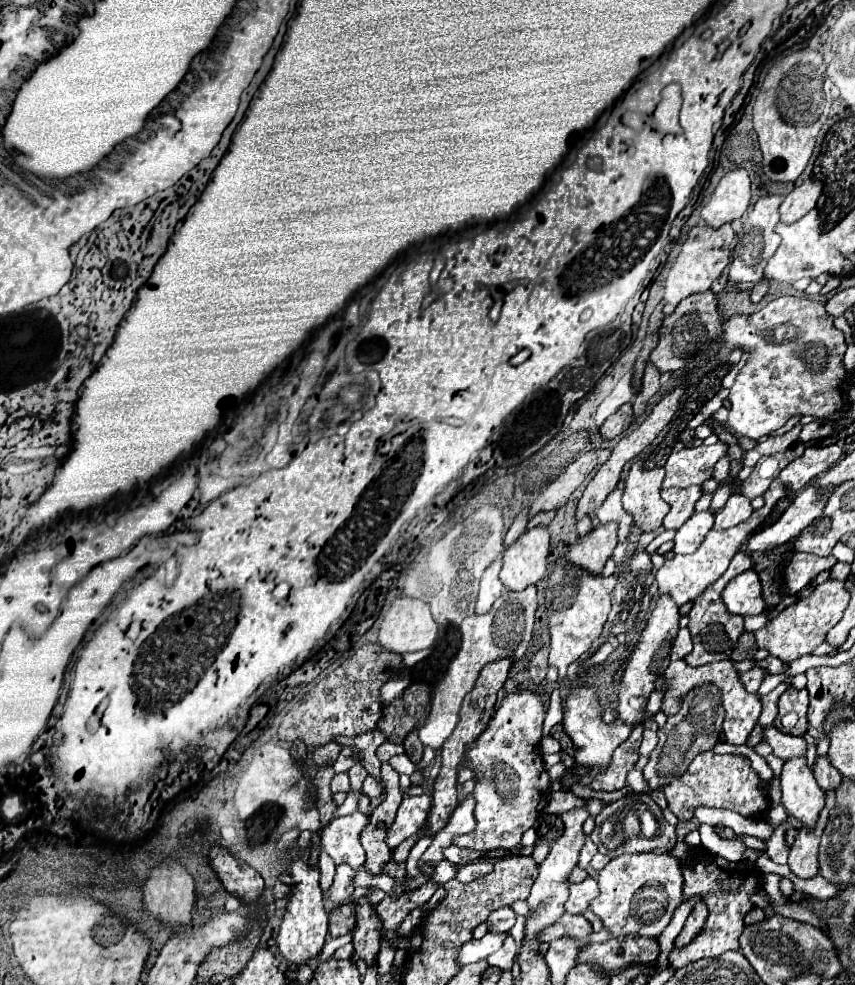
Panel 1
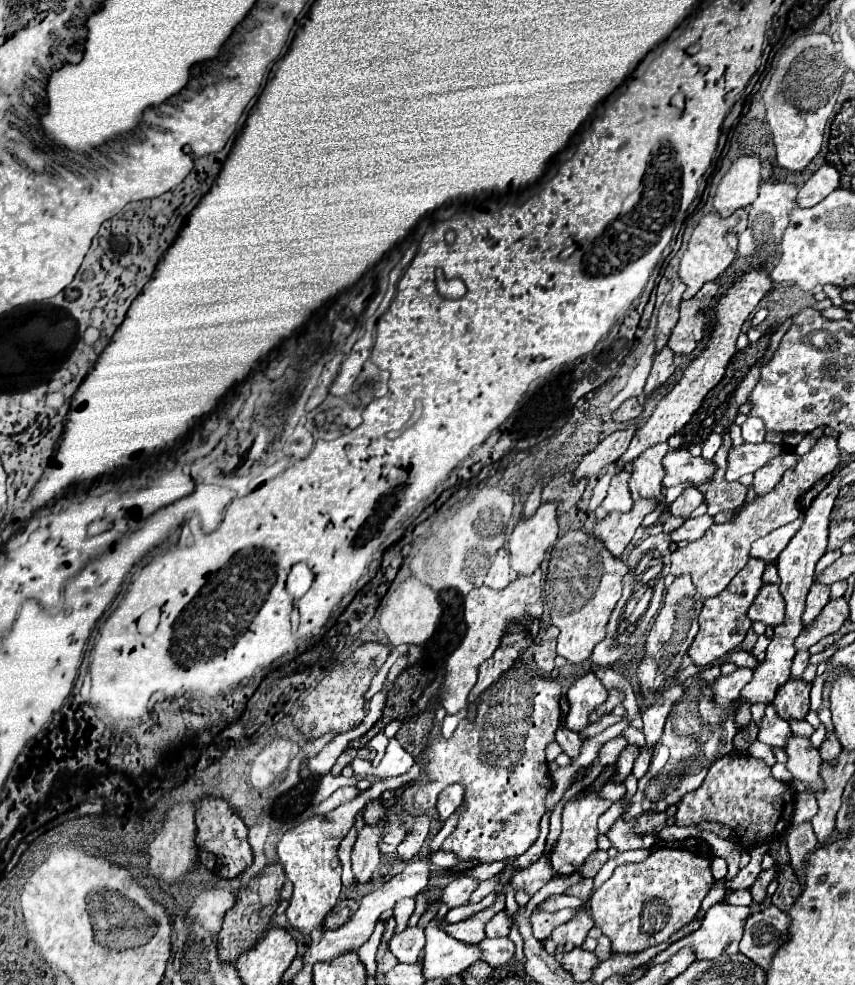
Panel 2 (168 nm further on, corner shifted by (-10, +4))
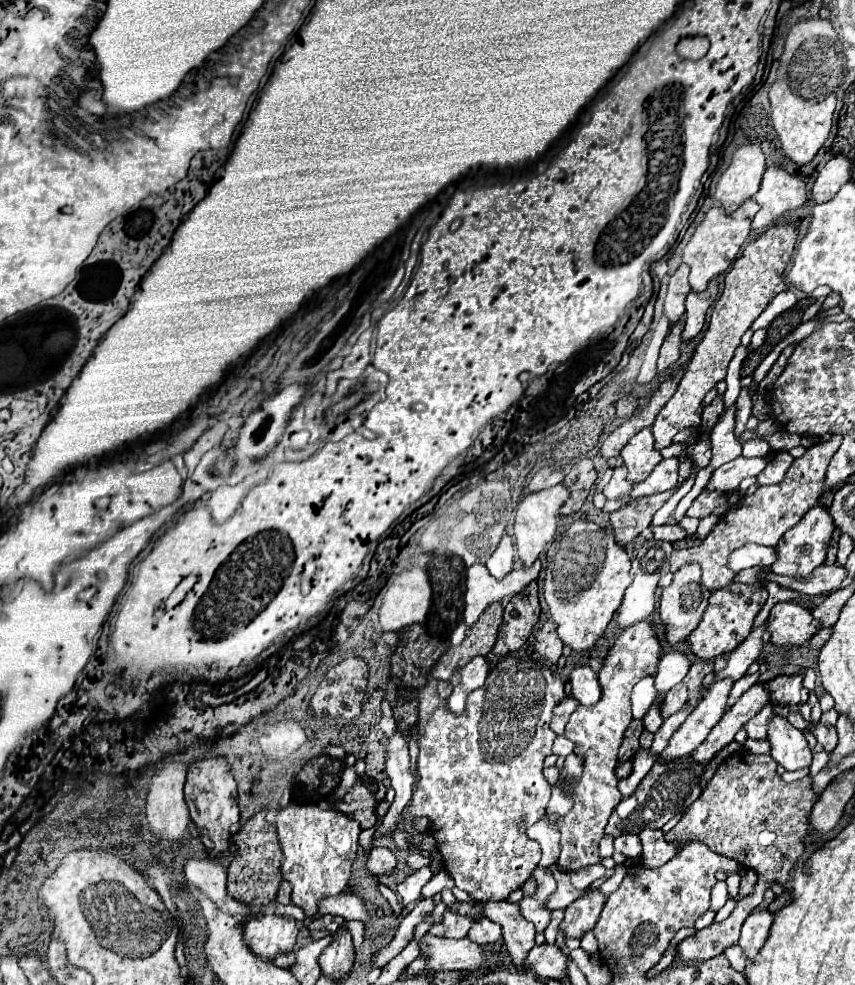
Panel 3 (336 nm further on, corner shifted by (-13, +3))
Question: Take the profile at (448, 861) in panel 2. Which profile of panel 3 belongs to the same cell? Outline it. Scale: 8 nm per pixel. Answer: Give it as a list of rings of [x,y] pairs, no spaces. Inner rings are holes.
[[[410,853],[410,855],[404,857],[404,863],[406,863],[406,867],[416,871],[416,869],[422,869],[422,867],[430,865],[430,857],[426,857],[422,853]]]

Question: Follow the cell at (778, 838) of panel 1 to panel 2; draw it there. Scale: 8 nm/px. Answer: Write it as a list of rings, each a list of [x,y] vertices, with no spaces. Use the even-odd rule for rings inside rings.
[[[805,792],[803,796],[797,796],[797,800],[795,800],[795,810],[793,810],[791,824],[809,822],[815,814],[817,814],[817,802],[815,802],[813,796],[807,796],[807,792]]]

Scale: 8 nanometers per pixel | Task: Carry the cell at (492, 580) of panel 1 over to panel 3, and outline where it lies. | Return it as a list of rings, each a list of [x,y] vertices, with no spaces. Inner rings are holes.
[[[504,535],[496,551],[486,559],[486,567],[496,579],[502,579],[510,573],[512,565],[514,565],[514,543],[508,535]]]

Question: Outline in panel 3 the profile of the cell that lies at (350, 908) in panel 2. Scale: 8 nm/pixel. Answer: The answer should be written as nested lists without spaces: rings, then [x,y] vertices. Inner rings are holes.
[[[326,915],[326,917],[316,917],[310,921],[308,925],[308,931],[312,935],[312,939],[322,939],[326,935],[334,935],[340,927],[344,925],[344,921],[340,917],[332,917],[332,915]]]

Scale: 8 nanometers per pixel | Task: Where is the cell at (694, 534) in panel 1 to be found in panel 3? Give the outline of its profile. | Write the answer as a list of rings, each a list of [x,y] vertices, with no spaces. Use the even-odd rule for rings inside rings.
[[[662,525],[662,527],[652,527],[652,533],[654,533],[654,539],[658,541],[678,541],[678,539],[684,539],[684,531],[680,525]]]

